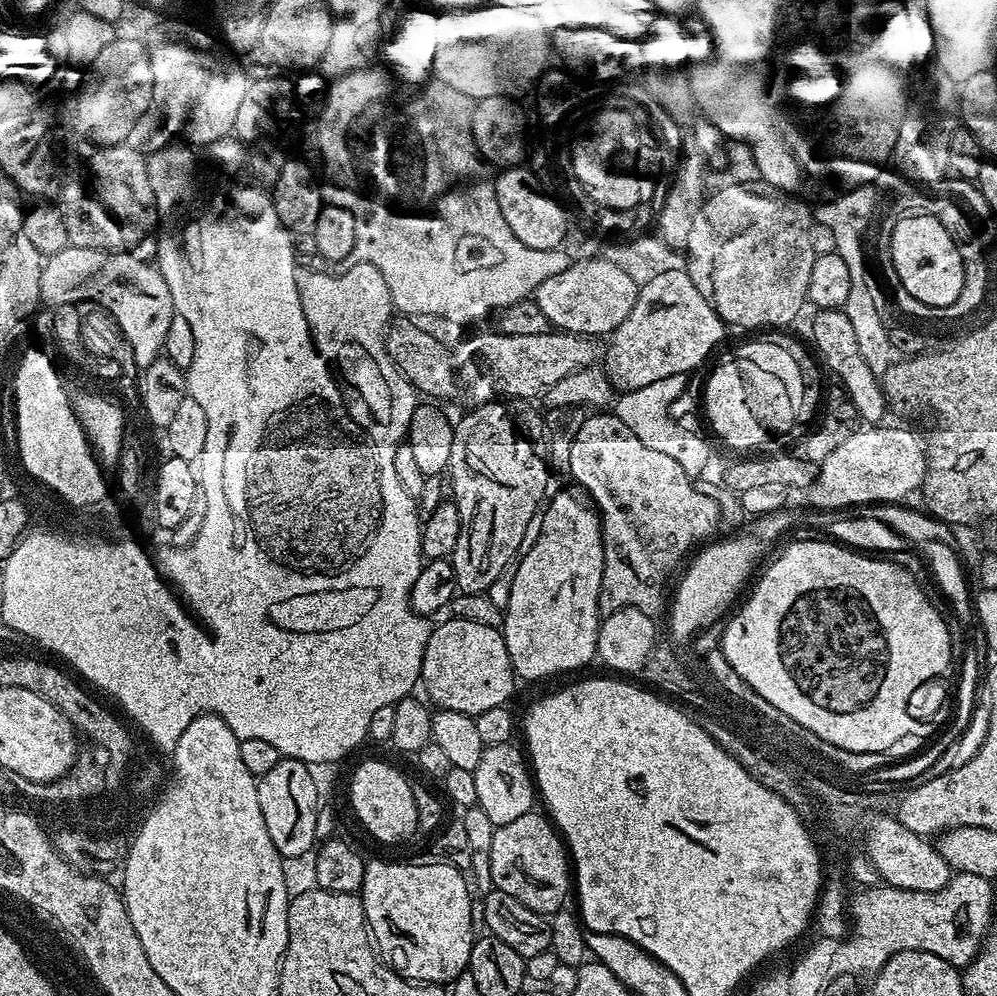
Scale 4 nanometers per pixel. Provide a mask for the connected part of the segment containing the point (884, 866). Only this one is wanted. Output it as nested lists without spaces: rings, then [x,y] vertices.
[[[895,815],[878,816],[864,832],[866,853],[874,862],[881,881],[891,888],[915,892],[933,892],[948,885],[954,873],[935,845],[927,838],[903,826]]]

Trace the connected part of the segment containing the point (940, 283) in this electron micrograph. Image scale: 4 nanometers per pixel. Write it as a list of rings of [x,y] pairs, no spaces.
[[[911,214],[902,217],[894,226],[892,235],[892,257],[894,270],[898,270],[898,278],[918,302],[926,302],[926,306],[950,306],[958,294],[962,294],[962,258],[960,246],[946,232],[944,220],[932,216]]]

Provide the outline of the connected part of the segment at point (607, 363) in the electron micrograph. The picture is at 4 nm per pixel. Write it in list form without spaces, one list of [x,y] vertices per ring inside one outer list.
[[[685,269],[669,270],[653,280],[649,280],[637,289],[634,307],[626,316],[621,326],[609,335],[605,345],[602,366],[612,387],[619,393],[633,392],[650,386],[651,383],[668,378],[671,374],[691,373],[690,370],[699,366],[716,347],[724,340],[726,325],[720,315],[698,294],[698,286],[694,286]]]

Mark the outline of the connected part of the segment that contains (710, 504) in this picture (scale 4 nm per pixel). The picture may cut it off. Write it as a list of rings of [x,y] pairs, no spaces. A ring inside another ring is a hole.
[[[594,412],[585,417],[570,446],[567,475],[573,476],[585,488],[583,491],[600,513],[604,548],[603,578],[599,592],[601,617],[624,607],[636,607],[651,616],[658,615],[662,606],[660,585],[690,548],[695,549],[717,535],[716,527],[722,517],[718,502],[714,502],[714,498],[706,498],[706,494],[696,488],[695,481],[682,466],[674,462],[674,458],[658,454],[658,450],[650,450],[650,446],[642,446],[640,439],[634,438],[630,426],[626,426],[614,412]]]

